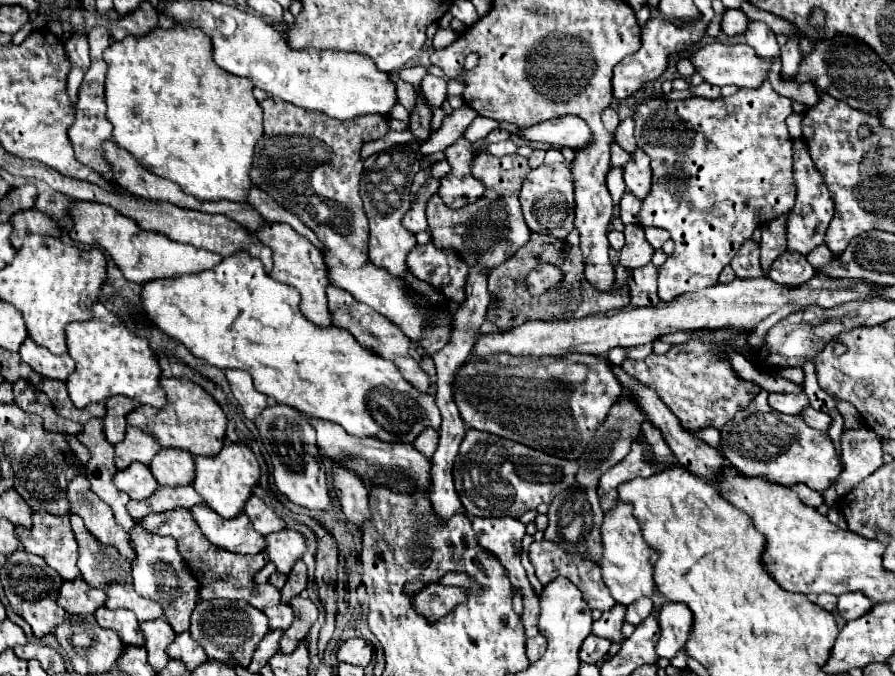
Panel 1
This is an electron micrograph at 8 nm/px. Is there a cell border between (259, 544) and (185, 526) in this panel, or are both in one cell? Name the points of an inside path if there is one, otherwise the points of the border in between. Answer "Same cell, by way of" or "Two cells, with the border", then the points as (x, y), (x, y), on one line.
Two cells, with the border (190, 509), (204, 537), (213, 546), (244, 555), (257, 555), (266, 551)

